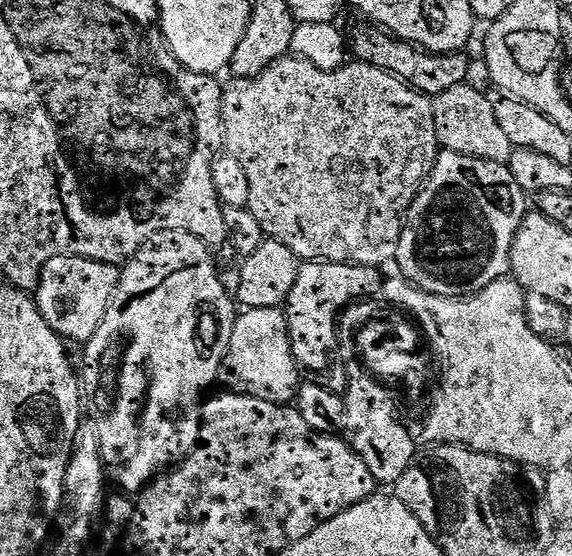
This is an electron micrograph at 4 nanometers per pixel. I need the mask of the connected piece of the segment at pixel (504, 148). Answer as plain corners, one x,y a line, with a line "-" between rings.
465,82
452,86
433,99
438,143
443,149
462,155
509,163
514,147
496,119
489,97
470,85

